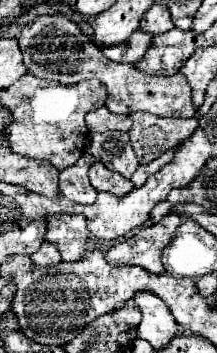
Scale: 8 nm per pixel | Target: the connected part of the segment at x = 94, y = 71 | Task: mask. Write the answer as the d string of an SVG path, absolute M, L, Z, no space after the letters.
M40 16L32 24L22 28L20 48L24 54L24 66L36 78L56 80L64 86L78 84L84 78L98 78L108 88L106 108L114 114L134 114L134 112L150 112L156 116L174 116L174 118L192 118L194 106L190 104L190 86L186 76L180 72L174 76L146 76L138 72L132 64L118 64L106 60L102 52L82 34L82 30L66 20L66 16Z

